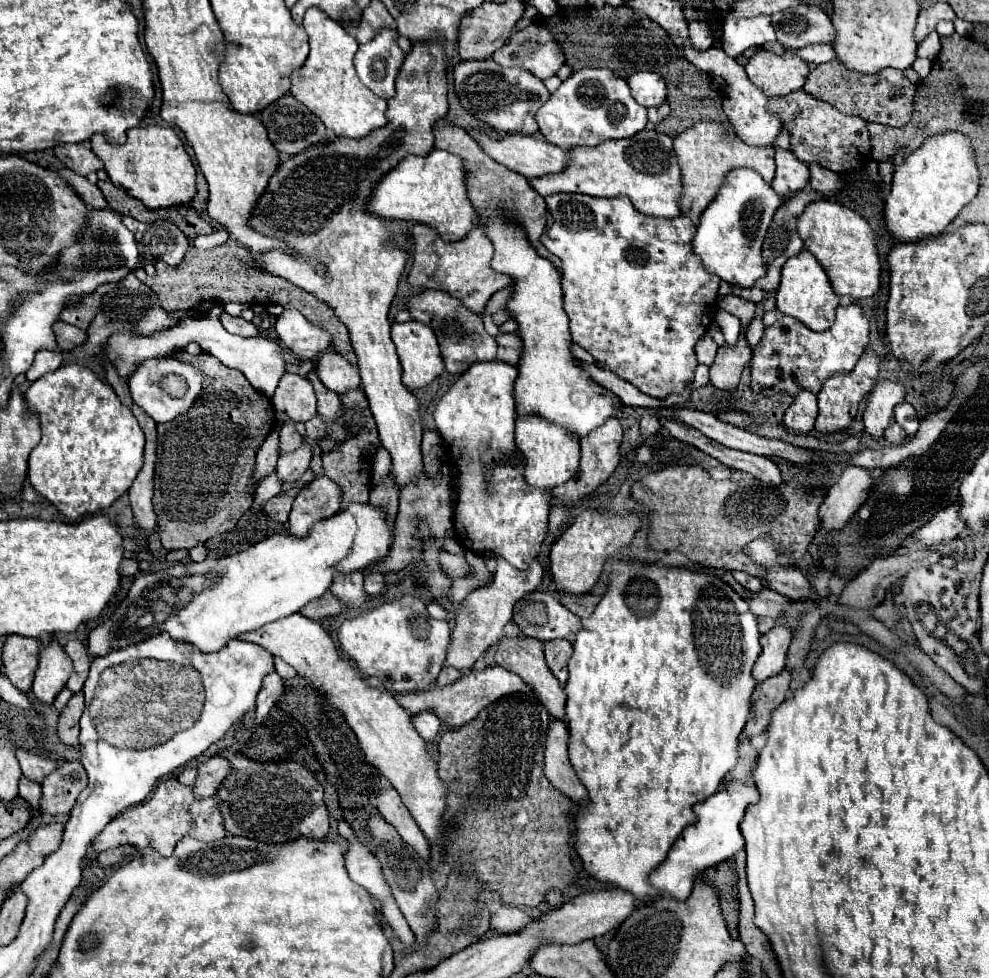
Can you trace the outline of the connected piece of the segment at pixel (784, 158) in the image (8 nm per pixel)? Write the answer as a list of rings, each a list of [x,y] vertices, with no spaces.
[[[776,148],[776,176],[772,180],[772,188],[778,194],[796,194],[808,186],[810,172],[808,166],[794,158],[790,150]]]

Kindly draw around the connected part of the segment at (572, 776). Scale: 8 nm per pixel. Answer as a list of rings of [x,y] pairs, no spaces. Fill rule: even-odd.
[[[550,718],[548,726],[548,740],[546,740],[546,754],[544,754],[544,774],[558,788],[576,804],[586,800],[586,788],[578,780],[570,760],[568,760],[568,728],[564,722]]]

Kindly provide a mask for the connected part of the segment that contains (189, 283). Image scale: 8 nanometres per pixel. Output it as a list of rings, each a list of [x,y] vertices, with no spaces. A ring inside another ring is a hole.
[[[232,238],[226,244],[222,244],[214,250],[206,250],[206,252],[190,246],[182,264],[178,264],[174,268],[170,268],[164,262],[156,262],[156,276],[146,276],[142,270],[136,270],[136,274],[140,276],[140,280],[146,286],[150,286],[154,290],[154,294],[160,300],[160,306],[166,308],[168,312],[190,310],[204,300],[218,302],[218,304],[220,302],[222,304],[242,302],[242,304],[280,304],[284,308],[296,308],[308,318],[308,322],[314,322],[316,326],[324,326],[322,330],[330,330],[330,334],[332,334],[330,348],[334,348],[334,352],[342,354],[342,358],[346,358],[348,362],[356,362],[356,354],[352,352],[348,330],[336,318],[334,310],[330,310],[330,306],[320,302],[316,296],[294,286],[292,282],[254,266],[250,250],[246,250],[244,246],[240,246],[240,242],[236,242]],[[202,290],[218,290],[218,292],[202,292]]]

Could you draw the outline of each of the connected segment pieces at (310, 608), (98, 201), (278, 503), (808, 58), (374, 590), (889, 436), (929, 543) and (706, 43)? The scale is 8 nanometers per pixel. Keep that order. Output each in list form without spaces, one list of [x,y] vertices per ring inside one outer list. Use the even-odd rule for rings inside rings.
[[[326,592],[324,596],[308,602],[308,604],[300,610],[300,614],[306,616],[306,618],[312,618],[312,620],[322,620],[322,618],[326,618],[326,616],[330,616],[330,614],[332,614],[332,616],[334,616],[334,614],[340,614],[342,610],[344,610],[342,602],[340,602],[338,598],[334,598],[334,594]]]
[[[66,168],[58,170],[58,174],[68,180],[68,184],[78,192],[78,196],[86,202],[88,208],[92,208],[92,210],[104,210],[104,208],[110,210],[110,206],[108,206],[104,194],[100,192],[100,188],[94,186],[94,184],[90,184],[84,176],[78,176],[78,174],[74,174],[74,172],[66,170]]]
[[[292,488],[288,490],[286,494],[278,494],[274,496],[272,500],[268,500],[264,504],[264,512],[274,520],[274,522],[288,522],[288,514],[290,514],[290,508],[292,508],[292,502],[296,498],[296,492],[298,488]]]
[[[814,44],[796,50],[798,58],[802,58],[806,64],[824,64],[834,60],[834,48],[832,44]]]
[[[370,574],[370,576],[366,576],[366,580],[364,580],[364,590],[366,590],[368,594],[372,594],[372,596],[380,594],[380,592],[384,590],[384,586],[386,586],[386,582],[384,582],[384,576],[382,576],[382,574]]]
[[[892,424],[892,426],[884,432],[884,440],[886,440],[888,444],[900,444],[900,442],[904,442],[904,438],[906,438],[906,432],[904,432],[898,424]]]
[[[952,504],[932,516],[930,522],[926,522],[922,528],[918,528],[912,538],[922,542],[926,548],[938,546],[942,542],[954,540],[964,532],[964,522],[958,516],[958,504]]]
[[[702,20],[690,22],[690,40],[694,42],[696,50],[700,52],[706,51],[712,46],[713,40],[710,36],[710,28],[706,26],[706,22],[702,22]]]

